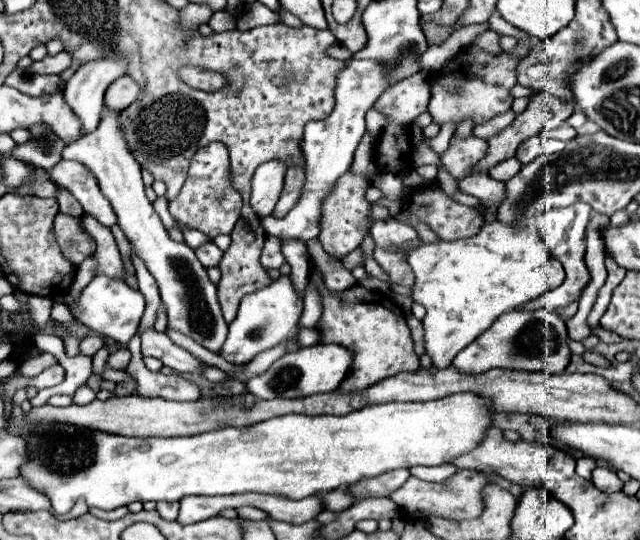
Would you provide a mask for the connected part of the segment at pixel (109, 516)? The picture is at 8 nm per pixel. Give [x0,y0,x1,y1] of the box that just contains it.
[90,507,128,521]

